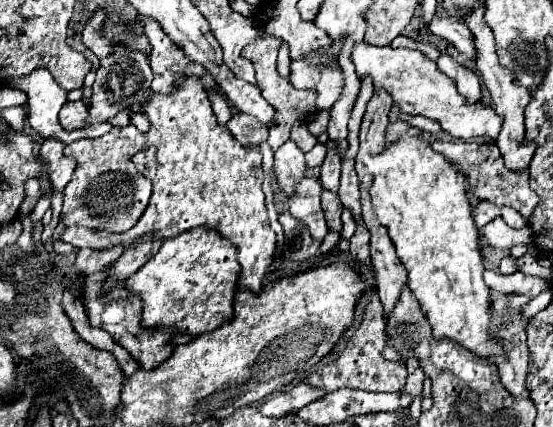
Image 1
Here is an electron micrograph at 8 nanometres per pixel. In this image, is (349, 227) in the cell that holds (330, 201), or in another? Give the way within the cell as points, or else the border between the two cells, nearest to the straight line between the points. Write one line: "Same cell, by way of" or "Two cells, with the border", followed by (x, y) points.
Two cells, with the border (340, 233), (343, 231), (341, 214), (342, 209), (344, 207)

